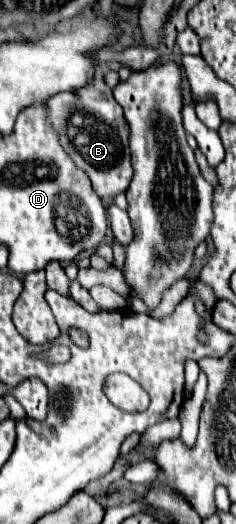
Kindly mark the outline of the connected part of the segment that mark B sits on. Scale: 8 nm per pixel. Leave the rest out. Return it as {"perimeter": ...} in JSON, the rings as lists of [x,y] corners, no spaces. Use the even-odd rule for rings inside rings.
{"perimeter":[[[96,66],[96,80],[80,92],[60,92],[50,96],[44,106],[48,108],[48,120],[60,136],[60,144],[74,164],[80,166],[104,202],[112,202],[120,192],[126,192],[132,178],[130,148],[128,148],[128,126],[122,116],[122,108],[112,96],[112,88],[104,82],[104,66]],[[74,112],[80,112],[82,124],[74,124]]]}

